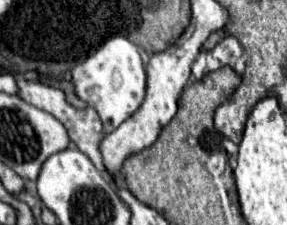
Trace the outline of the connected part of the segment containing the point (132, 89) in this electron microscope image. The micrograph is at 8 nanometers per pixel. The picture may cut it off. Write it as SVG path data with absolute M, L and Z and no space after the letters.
M112 35L88 59L72 69L72 83L76 87L76 95L98 111L100 121L104 123L104 133L112 133L144 103L146 71L142 60L147 60L152 55L154 53L148 53L140 45L134 45L124 35Z

